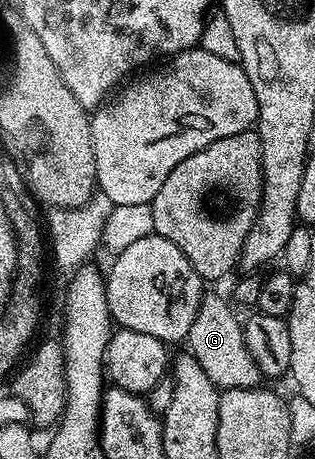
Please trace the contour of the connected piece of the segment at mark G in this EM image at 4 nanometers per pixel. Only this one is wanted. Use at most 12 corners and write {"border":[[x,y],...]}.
{"border":[[203,293],[185,340],[222,390],[263,377],[239,311]]}

